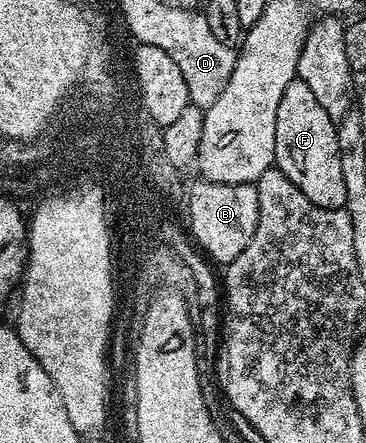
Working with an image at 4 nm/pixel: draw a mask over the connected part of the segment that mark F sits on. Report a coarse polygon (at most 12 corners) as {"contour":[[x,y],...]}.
{"contour":[[294,78],[275,166],[315,206],[344,208],[334,120]]}

